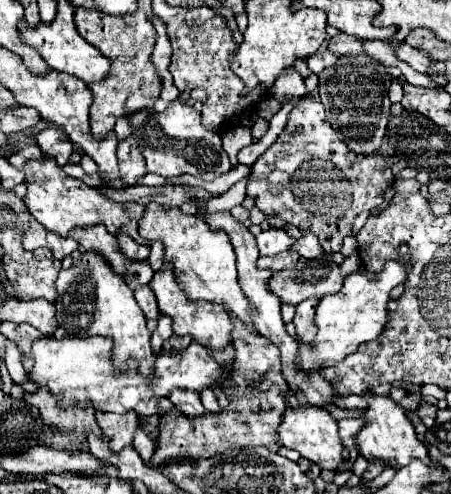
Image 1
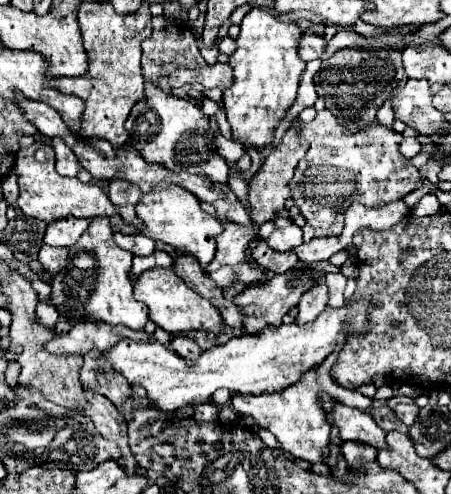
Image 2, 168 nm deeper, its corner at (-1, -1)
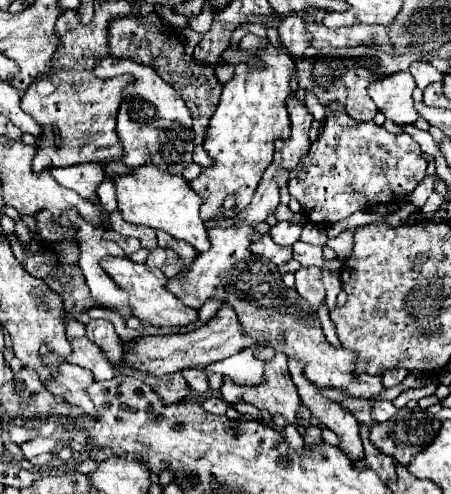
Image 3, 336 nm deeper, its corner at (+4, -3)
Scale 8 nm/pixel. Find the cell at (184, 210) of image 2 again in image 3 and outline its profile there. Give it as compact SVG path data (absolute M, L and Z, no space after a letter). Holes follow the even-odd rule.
M153 162L133 168L133 172L115 176L111 180L117 192L117 206L121 216L129 224L149 226L153 230L165 230L173 238L189 242L197 252L205 252L209 248L207 228L199 218L199 208L203 204L203 196L199 196L181 174L169 174L159 170Z

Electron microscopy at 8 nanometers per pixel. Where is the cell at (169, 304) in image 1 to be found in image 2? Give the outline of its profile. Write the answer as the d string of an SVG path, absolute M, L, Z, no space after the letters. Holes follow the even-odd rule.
M152 268L140 274L140 278L134 282L134 296L148 306L148 316L152 322L156 322L160 328L164 328L170 334L176 332L192 332L192 330L204 330L204 332L222 332L222 314L216 306L212 306L206 298L190 290L182 278L176 276L172 268Z

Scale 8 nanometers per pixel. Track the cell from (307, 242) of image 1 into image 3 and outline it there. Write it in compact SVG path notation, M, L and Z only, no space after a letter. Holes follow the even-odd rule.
M295 242L293 244L293 258L301 264L301 266L319 266L319 268L337 268L337 262L325 262L323 260L323 248L319 246L311 246L305 242Z

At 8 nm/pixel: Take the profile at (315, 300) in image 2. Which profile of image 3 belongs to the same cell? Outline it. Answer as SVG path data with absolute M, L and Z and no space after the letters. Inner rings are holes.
M301 266L295 272L295 288L297 292L311 304L313 310L317 310L325 302L325 286L321 280L321 268L317 266Z

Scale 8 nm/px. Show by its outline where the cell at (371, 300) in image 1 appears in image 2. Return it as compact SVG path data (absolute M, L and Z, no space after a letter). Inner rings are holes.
M360 298L360 300L346 300L344 306L340 308L332 308L326 306L326 310L312 322L298 326L298 324L280 324L278 328L264 328L262 334L256 336L240 336L240 338L232 338L222 346L212 346L208 350L204 350L200 354L200 358L196 358L194 362L182 358L180 354L176 354L174 350L170 350L168 346L160 344L160 342L132 342L128 338L122 338L116 346L112 346L110 350L102 352L96 362L98 364L110 364L114 372L122 374L130 386L142 386L148 394L148 400L154 408L170 414L170 412L178 412L184 406L194 406L194 404L204 404L212 400L212 394L220 388L230 390L232 394L262 394L262 392L272 392L272 390L284 390L296 382L302 380L304 372L312 370L314 366L320 366L334 350L338 344L346 344L348 338L352 336L364 336L368 334L368 310L370 310L372 300L368 298Z

